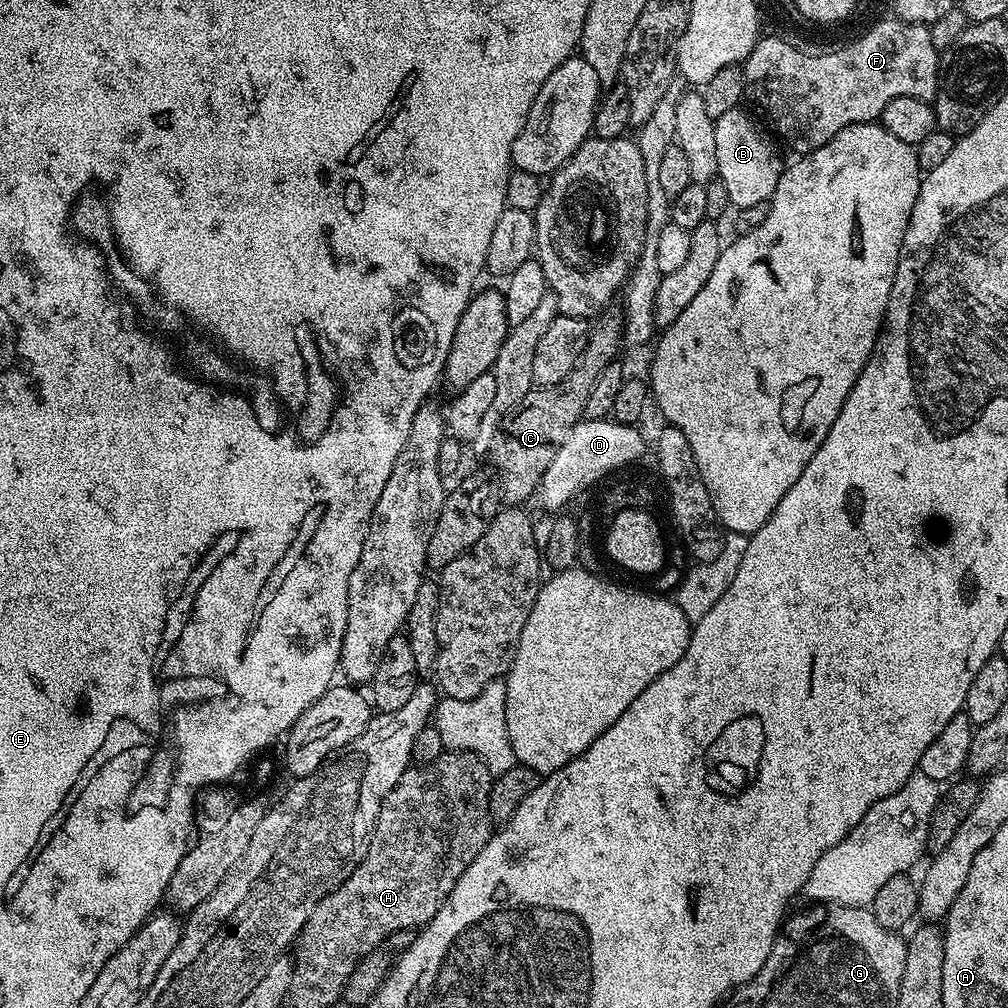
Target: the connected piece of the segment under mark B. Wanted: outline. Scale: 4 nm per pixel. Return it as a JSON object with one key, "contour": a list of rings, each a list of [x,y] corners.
{"contour":[[[743,107],[726,110],[726,114],[718,117],[714,139],[718,146],[718,170],[716,175],[726,186],[726,194],[730,194],[730,205],[739,210],[746,206],[758,206],[763,200],[771,201],[774,190],[784,173],[785,161],[780,161],[776,148],[772,145],[773,137],[763,132],[756,125],[756,120]]]}

